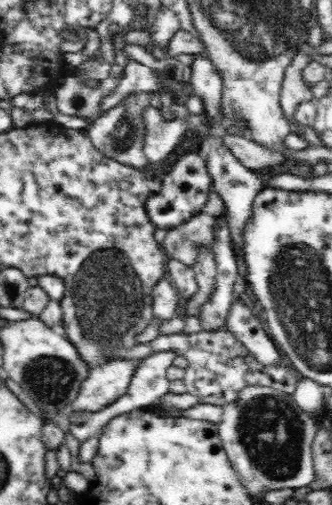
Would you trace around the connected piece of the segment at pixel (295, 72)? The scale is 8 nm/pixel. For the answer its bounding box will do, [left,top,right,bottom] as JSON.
[280,53,312,123]

